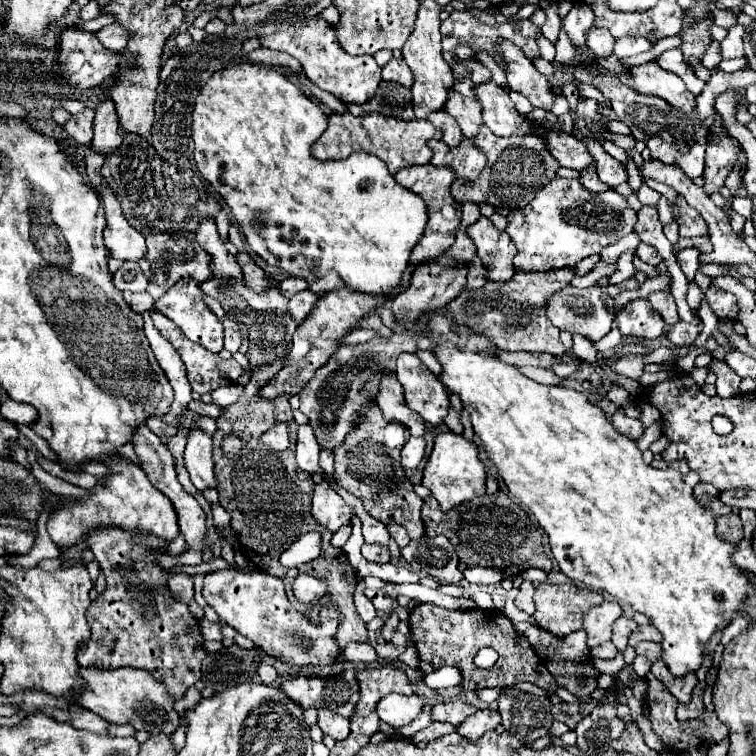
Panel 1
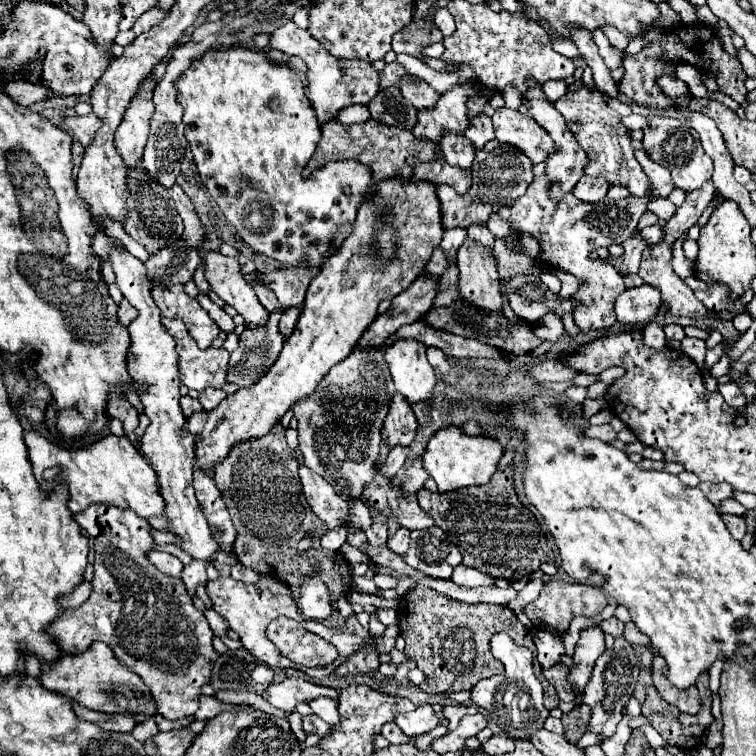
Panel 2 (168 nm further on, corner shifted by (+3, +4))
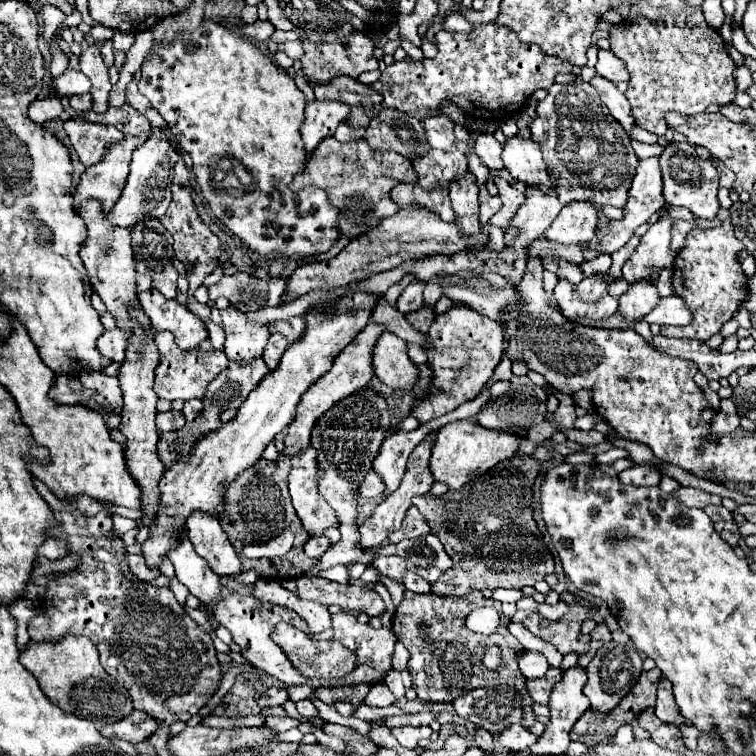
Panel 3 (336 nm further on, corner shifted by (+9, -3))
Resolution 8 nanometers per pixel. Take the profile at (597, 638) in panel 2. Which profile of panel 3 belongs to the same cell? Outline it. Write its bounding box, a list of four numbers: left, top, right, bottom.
[518,667,590,755]

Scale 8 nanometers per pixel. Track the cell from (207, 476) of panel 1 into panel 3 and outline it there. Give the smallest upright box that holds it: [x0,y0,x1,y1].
[186,513,242,577]

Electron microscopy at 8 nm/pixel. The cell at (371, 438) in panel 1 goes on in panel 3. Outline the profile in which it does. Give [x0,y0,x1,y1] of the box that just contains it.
[388,507,430,543]

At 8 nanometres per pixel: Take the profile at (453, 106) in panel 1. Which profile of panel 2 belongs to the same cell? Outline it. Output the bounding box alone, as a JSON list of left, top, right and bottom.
[464,114,494,146]

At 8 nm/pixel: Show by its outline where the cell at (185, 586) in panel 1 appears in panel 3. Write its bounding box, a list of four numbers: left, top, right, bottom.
[128,555,160,581]

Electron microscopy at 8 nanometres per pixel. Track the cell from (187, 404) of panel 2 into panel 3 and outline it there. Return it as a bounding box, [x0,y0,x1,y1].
[156,411,186,431]

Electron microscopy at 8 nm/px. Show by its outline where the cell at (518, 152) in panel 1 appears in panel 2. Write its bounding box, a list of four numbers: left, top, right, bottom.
[438,140,534,228]

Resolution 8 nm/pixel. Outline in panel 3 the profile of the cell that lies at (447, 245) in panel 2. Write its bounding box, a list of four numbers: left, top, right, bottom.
[424,277,442,307]

